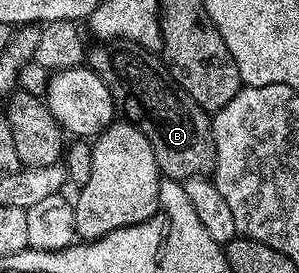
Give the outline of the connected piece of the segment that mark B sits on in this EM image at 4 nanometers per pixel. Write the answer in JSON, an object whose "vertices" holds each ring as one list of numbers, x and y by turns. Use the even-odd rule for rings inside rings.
{"vertices":[[134,41,128,42,127,49,129,52,121,51,115,57,116,65,127,74,125,81,133,96,124,116,134,123,139,122,143,135,147,135,162,178,184,183,192,177,209,177,217,168,210,114,178,87,177,80,154,50,143,49]]}

